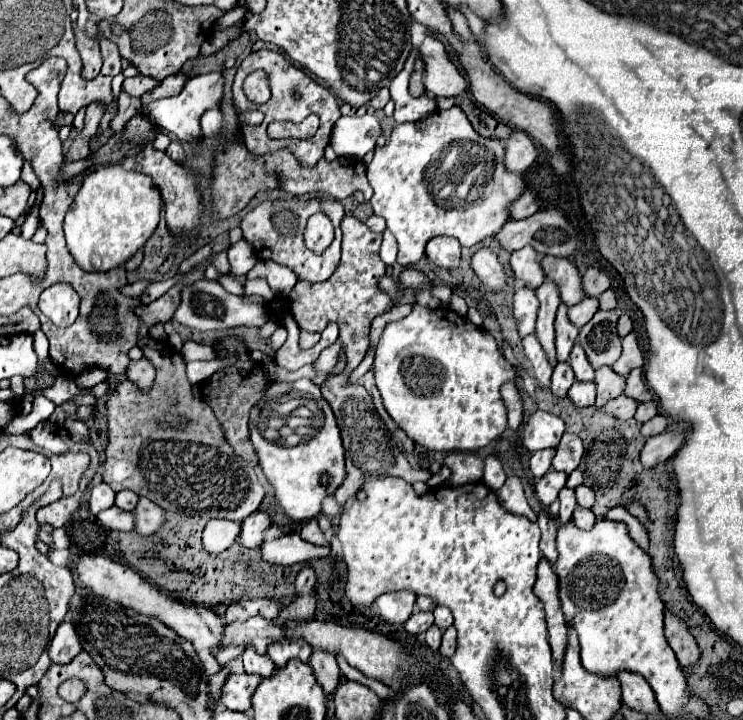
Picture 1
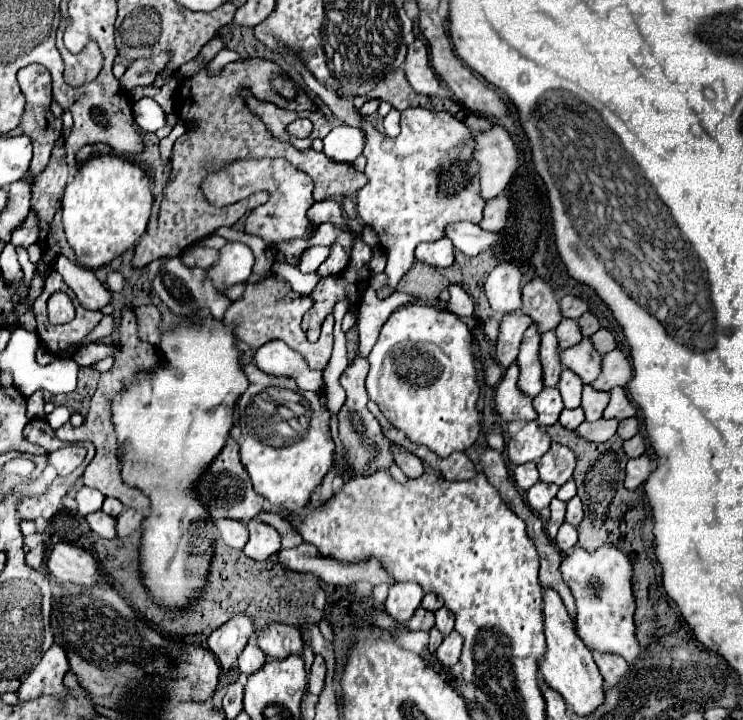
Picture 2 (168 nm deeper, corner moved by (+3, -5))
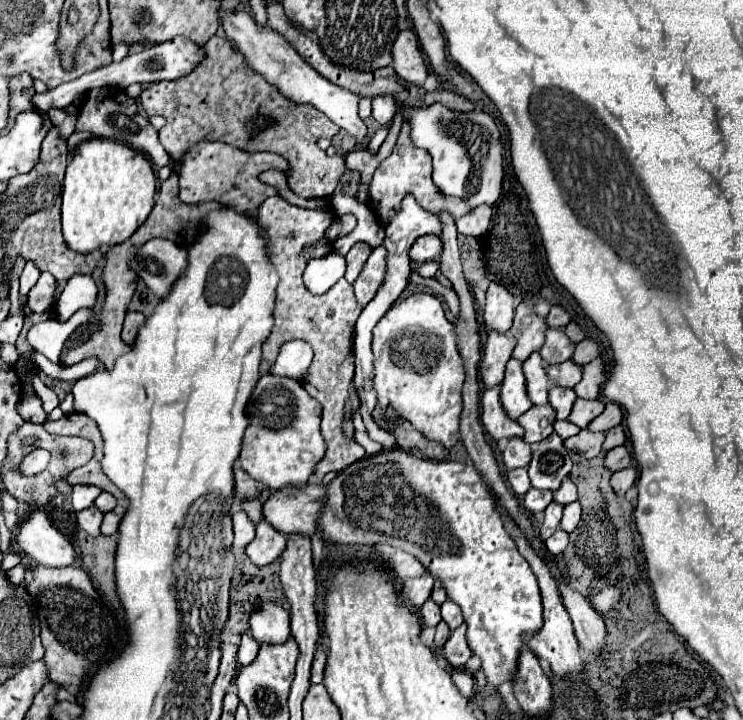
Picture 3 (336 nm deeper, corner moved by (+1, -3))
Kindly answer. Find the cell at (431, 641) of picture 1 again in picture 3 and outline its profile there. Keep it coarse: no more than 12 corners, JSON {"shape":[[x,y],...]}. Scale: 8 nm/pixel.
{"shape":[[442,620],[436,626],[434,648],[440,650],[448,636],[448,624]]}

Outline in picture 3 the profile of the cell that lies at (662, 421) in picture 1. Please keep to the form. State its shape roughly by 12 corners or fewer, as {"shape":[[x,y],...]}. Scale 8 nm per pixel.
{"shape":[[624,446],[604,456],[604,468],[618,472],[632,464]]}

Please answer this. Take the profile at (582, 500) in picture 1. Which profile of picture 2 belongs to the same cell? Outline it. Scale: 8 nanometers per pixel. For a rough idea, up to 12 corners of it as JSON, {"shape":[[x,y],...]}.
{"shape":[[578,496],[568,502],[566,522],[578,526],[584,518]]}

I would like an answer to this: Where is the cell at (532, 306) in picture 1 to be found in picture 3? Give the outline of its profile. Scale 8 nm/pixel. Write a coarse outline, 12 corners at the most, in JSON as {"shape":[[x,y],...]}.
{"shape":[[488,334],[478,366],[480,382],[492,388],[502,382],[516,340]]}

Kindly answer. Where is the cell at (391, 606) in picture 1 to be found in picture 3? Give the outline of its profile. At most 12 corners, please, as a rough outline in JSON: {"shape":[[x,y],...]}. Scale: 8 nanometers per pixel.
{"shape":[[430,574],[408,578],[402,596],[414,608],[430,598]]}

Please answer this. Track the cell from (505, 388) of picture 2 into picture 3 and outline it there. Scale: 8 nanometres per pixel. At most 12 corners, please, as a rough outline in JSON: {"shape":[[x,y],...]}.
{"shape":[[500,386],[484,390],[480,420],[494,442],[522,436],[524,428],[504,414]]}

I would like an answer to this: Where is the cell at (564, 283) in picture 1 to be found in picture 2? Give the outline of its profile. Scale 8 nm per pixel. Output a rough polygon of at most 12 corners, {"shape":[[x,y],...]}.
{"shape":[[532,278],[522,290],[522,312],[548,332],[562,312],[554,288]]}

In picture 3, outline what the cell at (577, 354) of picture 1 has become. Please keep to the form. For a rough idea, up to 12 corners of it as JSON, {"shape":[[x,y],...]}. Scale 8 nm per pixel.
{"shape":[[552,386],[548,404],[556,420],[566,420],[576,394],[572,388]]}

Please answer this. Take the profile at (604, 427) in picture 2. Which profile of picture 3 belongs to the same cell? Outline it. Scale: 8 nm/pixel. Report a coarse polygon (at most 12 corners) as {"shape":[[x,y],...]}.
{"shape":[[580,430],[564,446],[586,460],[600,454],[604,432]]}

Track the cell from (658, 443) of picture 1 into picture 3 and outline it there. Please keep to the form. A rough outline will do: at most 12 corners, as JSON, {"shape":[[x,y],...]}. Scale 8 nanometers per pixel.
{"shape":[[636,468],[612,474],[612,490],[624,496],[636,482]]}

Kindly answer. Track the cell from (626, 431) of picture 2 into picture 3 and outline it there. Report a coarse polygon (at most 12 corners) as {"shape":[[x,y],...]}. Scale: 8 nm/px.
{"shape":[[622,426],[608,430],[602,452],[626,442]]}

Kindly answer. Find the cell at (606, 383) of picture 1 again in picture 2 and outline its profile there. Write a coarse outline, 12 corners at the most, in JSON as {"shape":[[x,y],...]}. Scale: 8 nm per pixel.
{"shape":[[584,386],[582,408],[586,420],[598,420],[608,406],[608,392]]}

